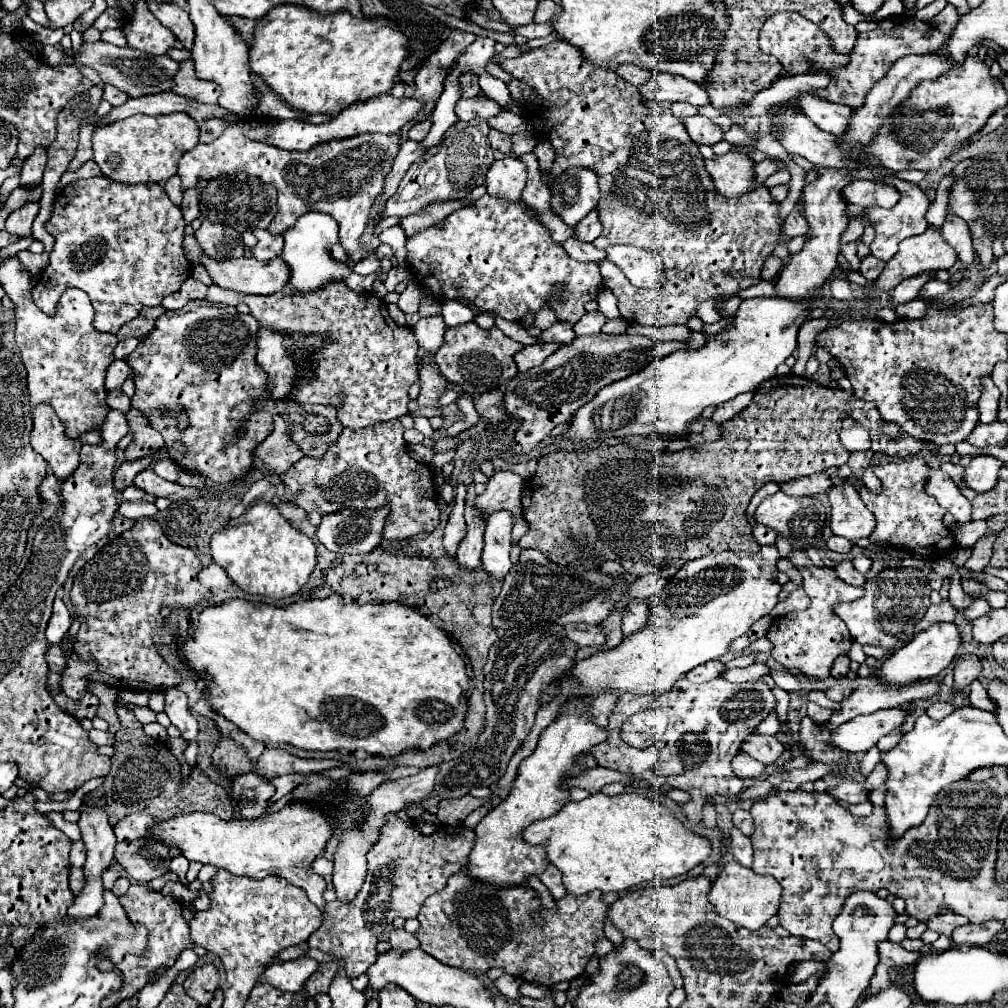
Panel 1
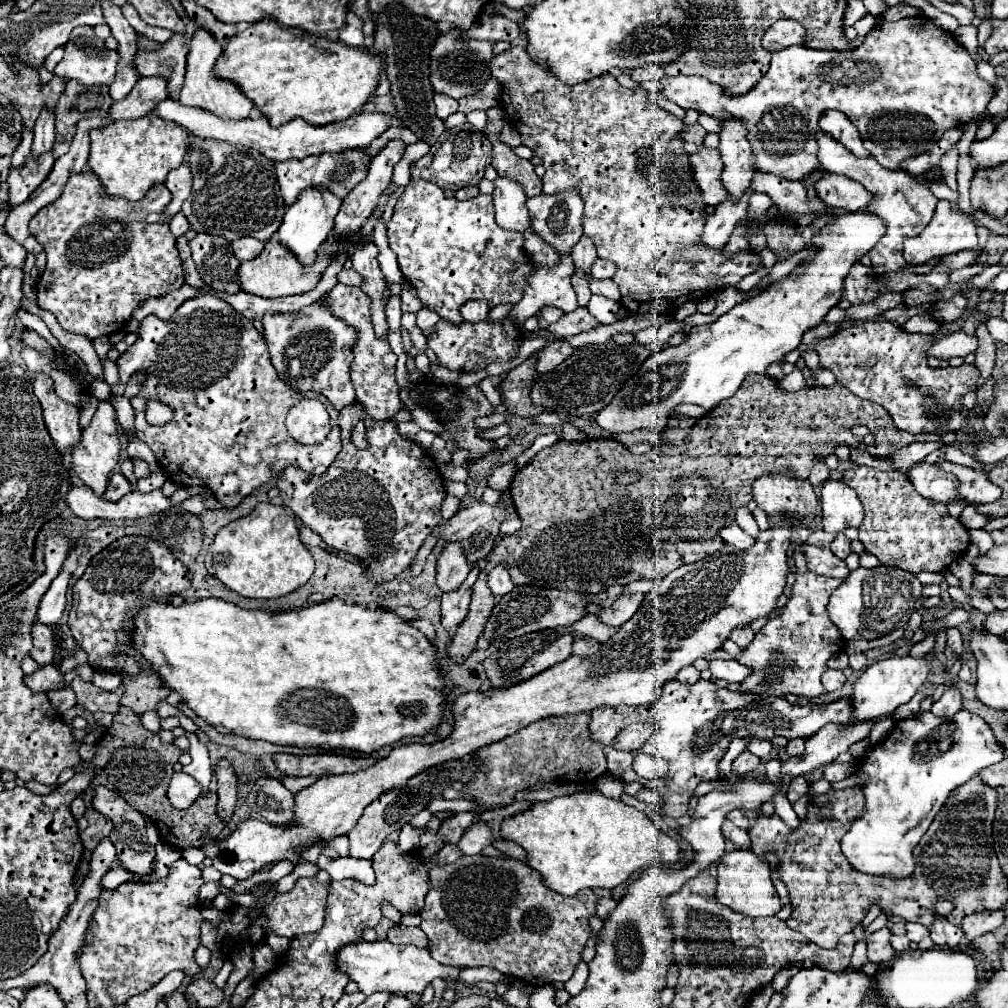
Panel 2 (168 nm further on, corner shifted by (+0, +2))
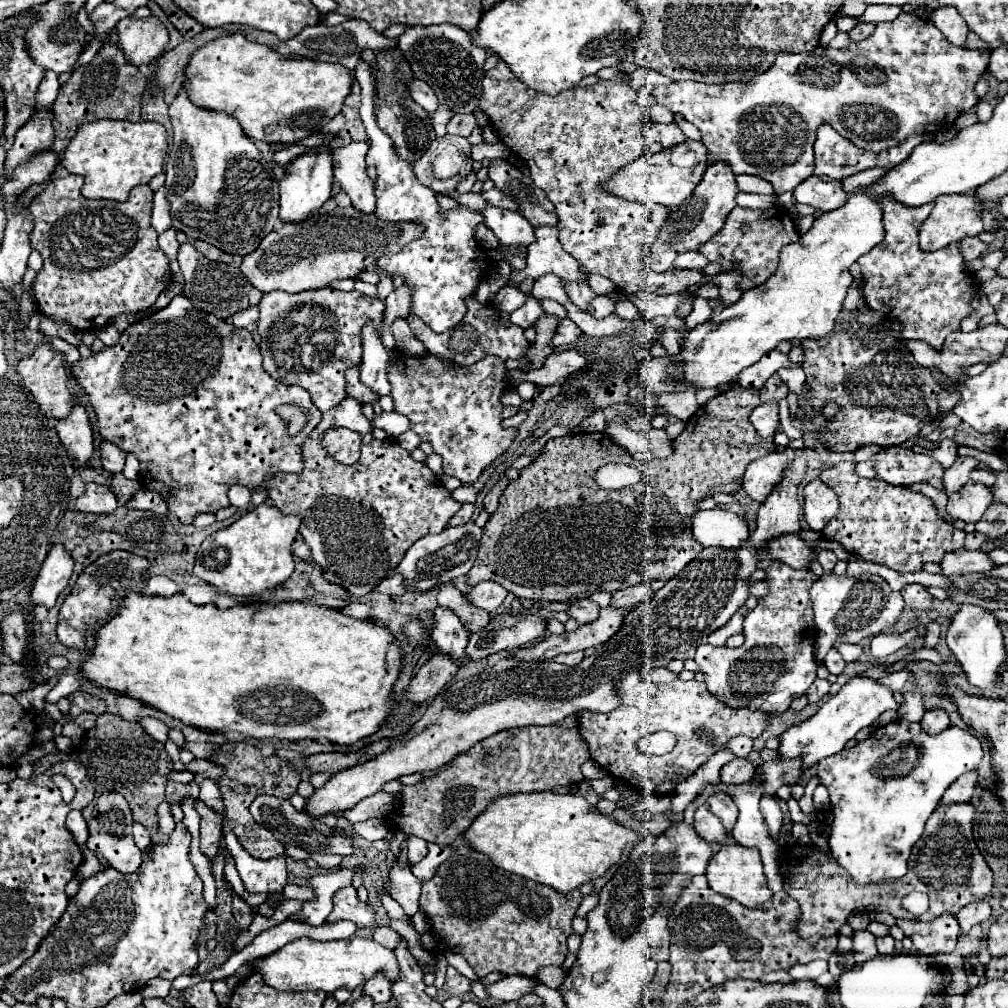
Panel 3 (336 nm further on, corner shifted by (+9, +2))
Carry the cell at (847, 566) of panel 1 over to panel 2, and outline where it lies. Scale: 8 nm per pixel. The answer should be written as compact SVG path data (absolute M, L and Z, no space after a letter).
M807 545L805 547L805 557L807 557L807 565L809 571L817 573L817 575L827 575L827 577L837 577L837 579L845 579L851 571L847 569L845 561L835 557L831 553L829 547L813 547Z

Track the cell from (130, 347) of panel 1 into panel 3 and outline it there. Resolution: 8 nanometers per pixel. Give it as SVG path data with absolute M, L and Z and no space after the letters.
M106 325L106 327L102 327L98 331L98 339L102 339L104 345L116 345L118 337L120 337L120 333L118 333L118 329L114 325Z

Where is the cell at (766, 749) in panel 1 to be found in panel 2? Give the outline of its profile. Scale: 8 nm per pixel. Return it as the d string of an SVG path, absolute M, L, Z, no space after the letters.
M753 739L753 741L749 743L749 751L753 751L757 757L765 759L765 757L771 755L773 745L771 745L771 741L767 741L767 739Z

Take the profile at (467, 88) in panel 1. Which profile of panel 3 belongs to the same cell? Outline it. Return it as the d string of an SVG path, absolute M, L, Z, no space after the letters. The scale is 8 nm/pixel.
M452 23L428 25L428 27L408 27L398 37L398 47L404 53L406 61L416 79L426 81L438 101L454 113L474 113L478 111L478 101L482 95L482 65L486 59L484 49L476 49L470 41L470 35Z

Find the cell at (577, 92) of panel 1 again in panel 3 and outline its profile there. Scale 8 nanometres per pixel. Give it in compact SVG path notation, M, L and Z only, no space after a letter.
M500 61L492 71L484 75L480 109L484 109L484 113L488 115L502 143L526 161L526 165L530 167L532 183L544 189L548 193L548 199L556 205L556 215L560 219L558 237L564 251L568 251L588 273L598 273L614 281L614 285L622 293L638 293L638 287L658 295L680 293L686 291L690 285L698 285L702 281L702 273L678 269L670 269L666 273L650 273L642 263L644 245L650 245L658 237L660 225L664 225L668 209L664 209L662 205L646 209L644 205L620 201L618 197L608 197L608 193L600 193L600 189L596 189L596 185L600 185L600 181L608 181L608 177L616 173L620 165L626 165L628 161L640 157L646 145L656 143L650 141L646 135L646 125L652 121L650 107L656 103L652 97L653 90L650 87L634 90L628 83L624 83L624 75L618 75L616 79L598 81L590 87L566 89L550 97L532 87L520 85L520 81L512 77L512 71Z

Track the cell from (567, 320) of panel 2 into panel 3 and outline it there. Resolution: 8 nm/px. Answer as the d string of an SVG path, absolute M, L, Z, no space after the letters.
M566 317L566 319L560 321L560 325L558 325L556 333L554 333L552 343L554 343L554 345L572 345L580 335L582 335L580 327L578 327L572 319Z

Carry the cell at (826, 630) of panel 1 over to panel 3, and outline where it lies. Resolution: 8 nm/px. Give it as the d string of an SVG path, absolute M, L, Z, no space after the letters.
M772 561L766 569L764 581L768 583L768 595L758 599L758 605L746 613L744 619L744 645L738 649L728 647L712 647L712 645L698 645L694 661L700 665L700 671L704 673L704 683L710 693L714 693L724 705L734 709L752 709L752 711L764 711L764 713L784 713L790 709L790 703L796 697L802 697L806 689L816 679L816 663L812 659L814 655L814 613L812 603L808 597L810 585L818 577L812 571L806 569L792 569L784 565L782 561Z

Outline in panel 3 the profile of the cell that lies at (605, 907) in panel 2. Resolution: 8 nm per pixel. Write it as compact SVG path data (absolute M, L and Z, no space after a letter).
M598 893L586 895L586 897L582 899L582 903L580 903L580 907L576 909L576 917L586 917L586 913L588 913L590 909L594 909L596 905L598 905Z

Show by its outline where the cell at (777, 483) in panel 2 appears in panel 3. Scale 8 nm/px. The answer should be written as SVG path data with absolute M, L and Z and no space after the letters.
M776 451L752 461L742 477L744 491L758 503L764 503L764 499L778 485L786 465L788 465L788 455L784 451Z

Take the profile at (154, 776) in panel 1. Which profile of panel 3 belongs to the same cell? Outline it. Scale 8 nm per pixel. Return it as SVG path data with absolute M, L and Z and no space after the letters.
M112 713L98 715L96 727L84 735L82 743L76 745L68 757L86 767L98 793L122 793L132 809L134 821L142 823L152 833L154 843L164 843L168 839L158 831L156 809L160 801L164 801L164 789L168 783L166 775L172 771L172 759L166 753L164 743L152 739L138 721L126 721Z

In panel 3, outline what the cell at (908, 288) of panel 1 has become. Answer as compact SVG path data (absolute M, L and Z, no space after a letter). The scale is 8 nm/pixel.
M966 237L962 239L962 255L964 255L964 261L972 261L976 257L982 257L988 249L986 243L982 243L978 237Z

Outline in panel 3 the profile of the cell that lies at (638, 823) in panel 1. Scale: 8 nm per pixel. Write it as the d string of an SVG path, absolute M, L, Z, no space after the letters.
M516 793L496 797L484 813L480 813L472 825L462 835L474 851L486 853L492 863L500 869L516 873L520 877L532 879L542 885L550 885L560 893L570 893L586 881L596 881L602 877L610 865L620 861L622 849L628 843L636 843L638 833L618 825L614 819L590 811L590 805L584 797L578 795L560 795L560 793Z

